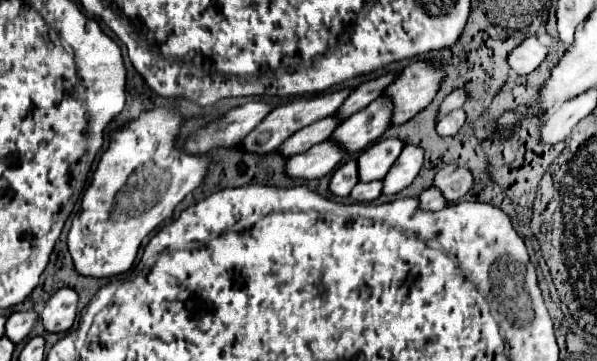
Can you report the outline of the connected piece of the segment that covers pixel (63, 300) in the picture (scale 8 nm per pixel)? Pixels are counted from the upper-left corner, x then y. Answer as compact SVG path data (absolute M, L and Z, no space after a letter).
M73 288L57 290L41 314L47 332L65 332L73 326L77 316L77 292Z

